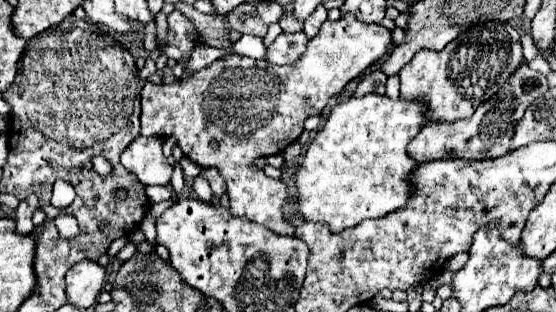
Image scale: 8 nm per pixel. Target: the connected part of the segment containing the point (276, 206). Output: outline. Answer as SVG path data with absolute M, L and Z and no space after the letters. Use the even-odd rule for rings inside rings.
M341 16L337 22L327 20L319 28L319 34L309 40L305 54L293 64L273 66L265 60L229 54L183 80L177 80L175 84L147 82L141 90L141 136L173 136L185 158L203 168L217 168L227 186L231 186L229 200L233 216L245 216L261 226L273 228L273 232L295 234L295 226L283 218L285 204L289 202L287 186L281 180L267 177L263 170L255 168L253 160L257 156L281 154L289 144L293 144L303 132L305 118L311 114L321 114L329 100L337 96L347 82L357 78L373 62L383 58L389 46L391 32L381 24L365 24L353 20L353 16ZM213 140L219 144L219 148L211 148Z

